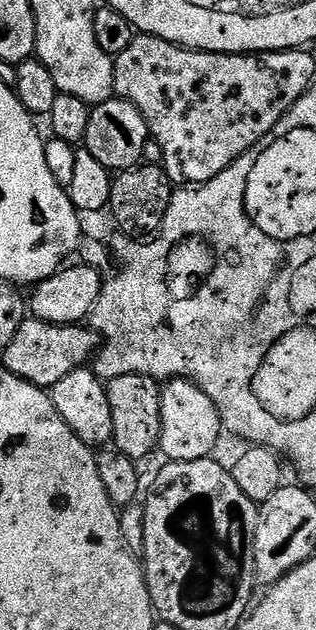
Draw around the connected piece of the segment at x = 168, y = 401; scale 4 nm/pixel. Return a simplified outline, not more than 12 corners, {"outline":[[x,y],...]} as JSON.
{"outline":[[195,382],[162,387],[159,450],[167,462],[212,457],[224,433]]}

